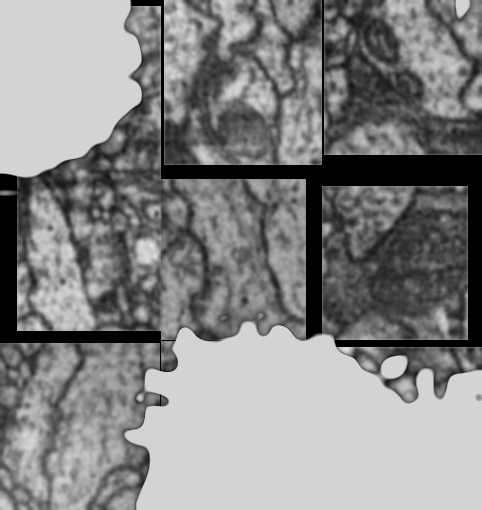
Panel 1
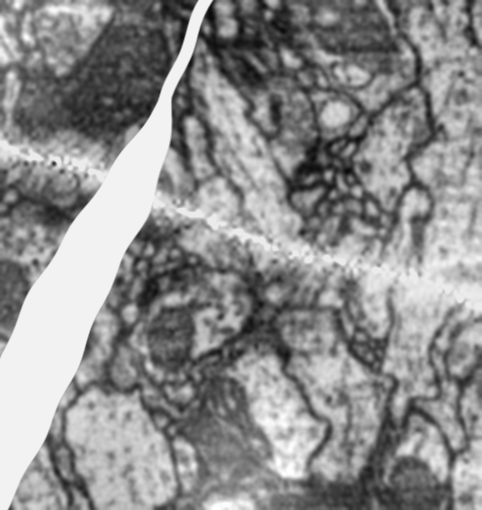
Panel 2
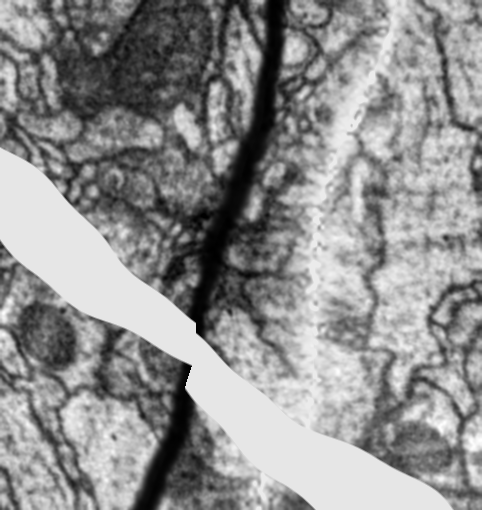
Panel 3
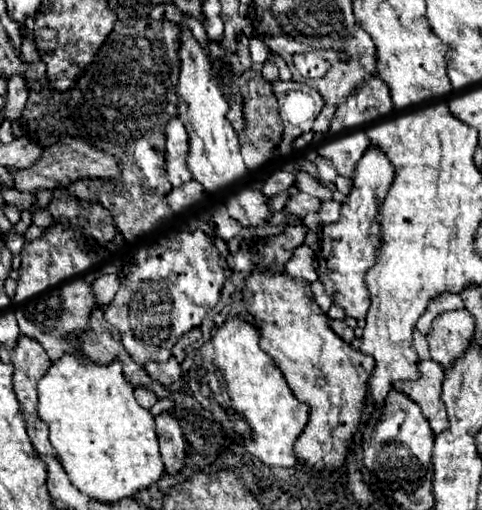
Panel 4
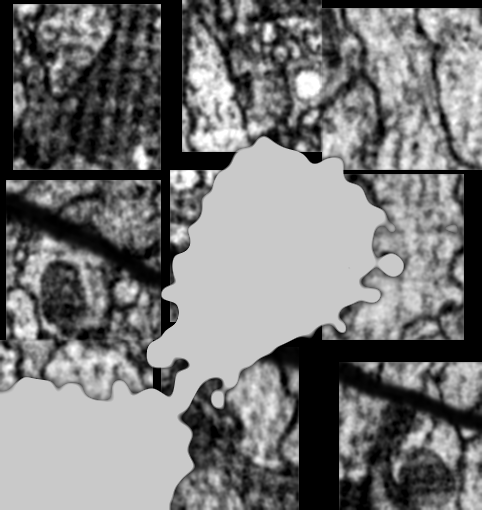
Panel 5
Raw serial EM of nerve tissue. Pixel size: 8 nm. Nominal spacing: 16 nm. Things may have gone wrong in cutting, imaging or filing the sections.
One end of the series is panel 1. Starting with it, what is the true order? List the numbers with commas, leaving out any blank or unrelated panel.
1, 5, 4, 2, 3

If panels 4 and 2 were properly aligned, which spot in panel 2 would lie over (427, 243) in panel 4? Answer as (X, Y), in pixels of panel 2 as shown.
(462, 272)

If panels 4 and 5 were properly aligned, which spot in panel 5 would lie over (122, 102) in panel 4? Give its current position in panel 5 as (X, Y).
(121, 111)

